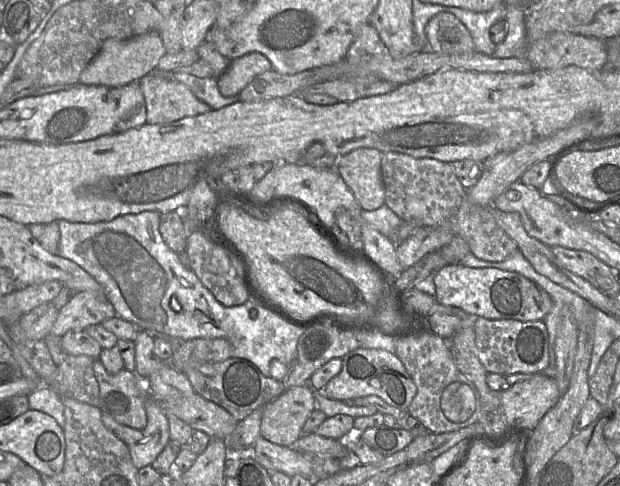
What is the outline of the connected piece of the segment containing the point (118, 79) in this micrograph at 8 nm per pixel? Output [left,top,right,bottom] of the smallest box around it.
[78,31,166,87]

